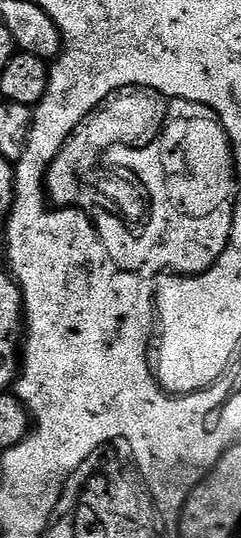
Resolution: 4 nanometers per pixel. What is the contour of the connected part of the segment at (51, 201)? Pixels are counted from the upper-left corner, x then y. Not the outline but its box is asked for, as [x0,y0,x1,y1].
[40,81,168,218]

